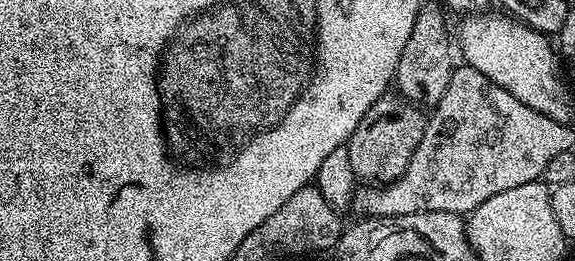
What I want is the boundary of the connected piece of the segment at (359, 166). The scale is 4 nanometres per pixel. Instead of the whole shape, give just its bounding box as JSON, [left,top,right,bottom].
[346,92,427,184]

